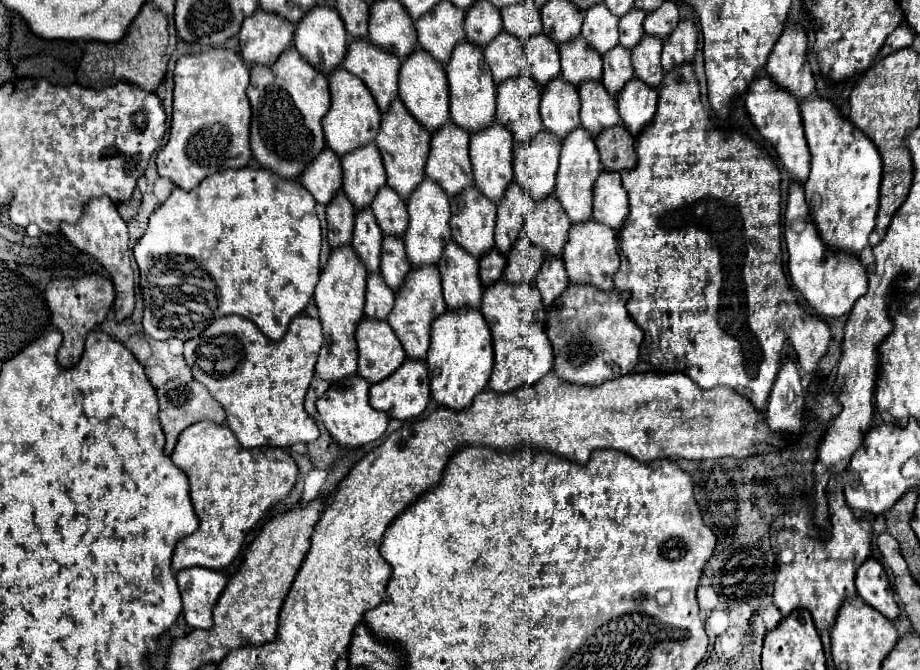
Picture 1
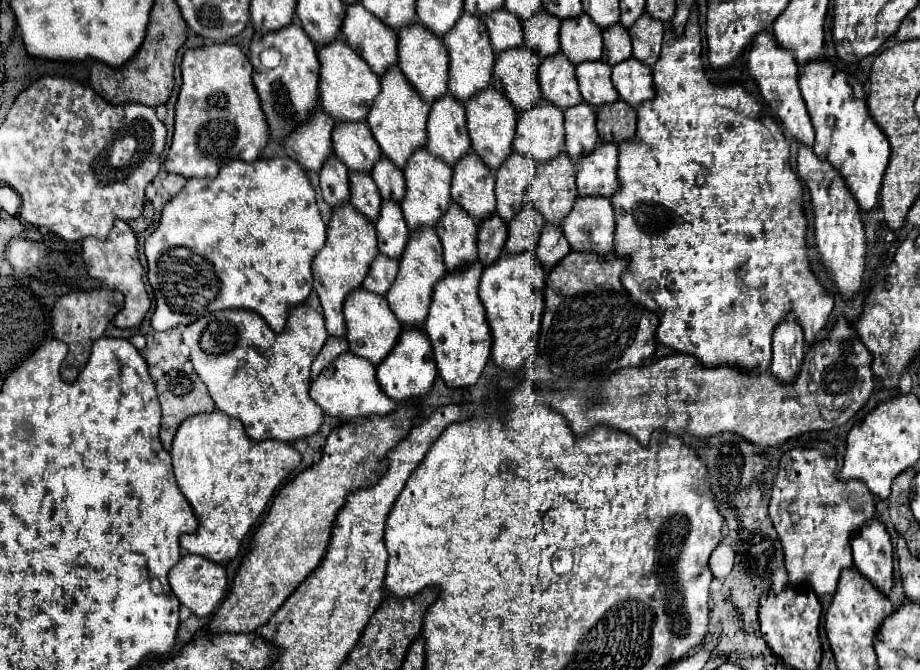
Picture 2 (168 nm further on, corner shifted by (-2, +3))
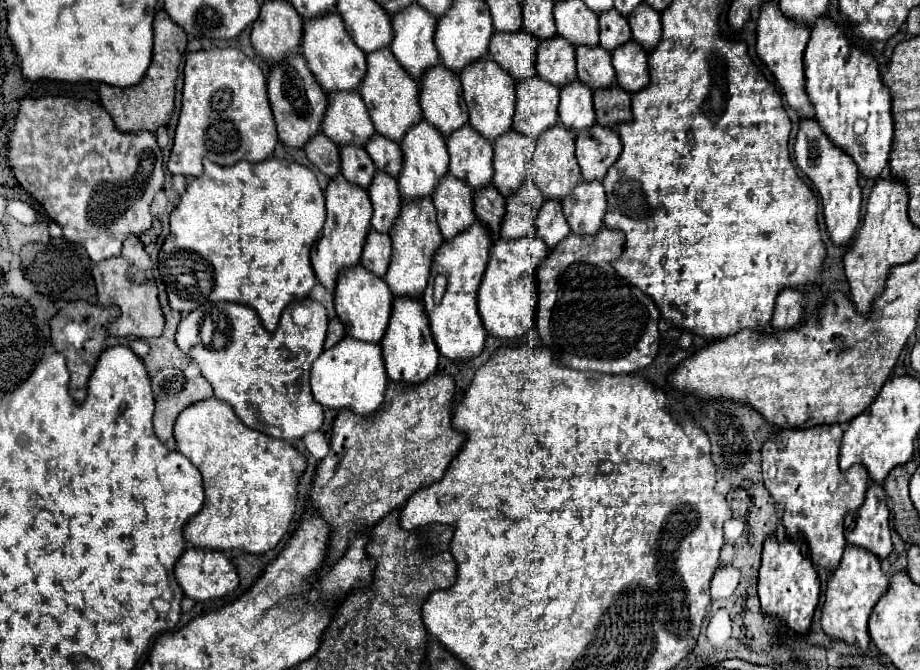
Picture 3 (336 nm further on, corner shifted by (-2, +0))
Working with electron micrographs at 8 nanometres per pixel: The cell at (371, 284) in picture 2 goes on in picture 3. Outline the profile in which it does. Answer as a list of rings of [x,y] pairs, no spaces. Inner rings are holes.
[[[369,230],[361,254],[361,264],[377,276],[385,276],[391,258],[391,236],[381,236],[381,232]]]

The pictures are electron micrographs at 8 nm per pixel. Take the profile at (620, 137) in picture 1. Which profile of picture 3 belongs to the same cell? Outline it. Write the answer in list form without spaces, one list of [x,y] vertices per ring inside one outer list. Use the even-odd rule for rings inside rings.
[[[619,84],[613,88],[593,90],[593,104],[597,114],[597,124],[607,128],[617,128],[623,122],[631,122],[631,94]]]

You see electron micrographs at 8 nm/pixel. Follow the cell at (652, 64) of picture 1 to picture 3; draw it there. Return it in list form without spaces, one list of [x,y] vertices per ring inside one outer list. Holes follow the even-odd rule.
[[[639,4],[629,14],[629,26],[633,32],[633,40],[639,42],[647,52],[651,52],[657,42],[661,40],[661,20],[655,8],[649,8],[649,4]]]

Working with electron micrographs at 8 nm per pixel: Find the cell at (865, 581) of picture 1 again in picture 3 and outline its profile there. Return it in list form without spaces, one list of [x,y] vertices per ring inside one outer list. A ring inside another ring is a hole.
[[[869,482],[865,504],[861,504],[857,512],[849,512],[849,516],[845,516],[845,538],[853,546],[871,550],[881,560],[891,554],[889,510],[881,484]]]

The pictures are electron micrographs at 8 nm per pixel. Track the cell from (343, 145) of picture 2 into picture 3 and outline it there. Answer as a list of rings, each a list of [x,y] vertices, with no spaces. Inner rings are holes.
[[[337,92],[337,96],[329,96],[329,108],[325,110],[321,130],[339,146],[365,146],[375,132],[359,92]]]

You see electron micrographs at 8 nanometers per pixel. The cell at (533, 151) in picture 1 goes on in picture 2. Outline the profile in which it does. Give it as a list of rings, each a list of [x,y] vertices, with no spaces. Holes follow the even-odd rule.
[[[539,101],[533,109],[519,115],[513,151],[533,157],[537,165],[543,165],[559,157],[563,143],[563,113],[557,111],[551,103]]]

